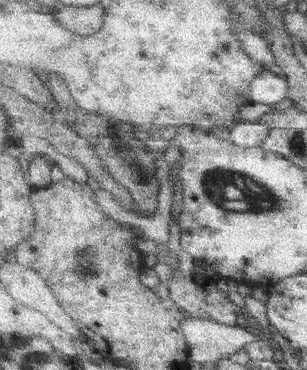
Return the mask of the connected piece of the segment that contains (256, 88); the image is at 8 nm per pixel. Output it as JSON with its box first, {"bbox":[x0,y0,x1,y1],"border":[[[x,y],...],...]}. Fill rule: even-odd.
{"bbox":[250,70,288,104],"border":[[[263,70],[252,82],[250,100],[261,104],[277,104],[288,97],[288,80],[268,70]]]}

